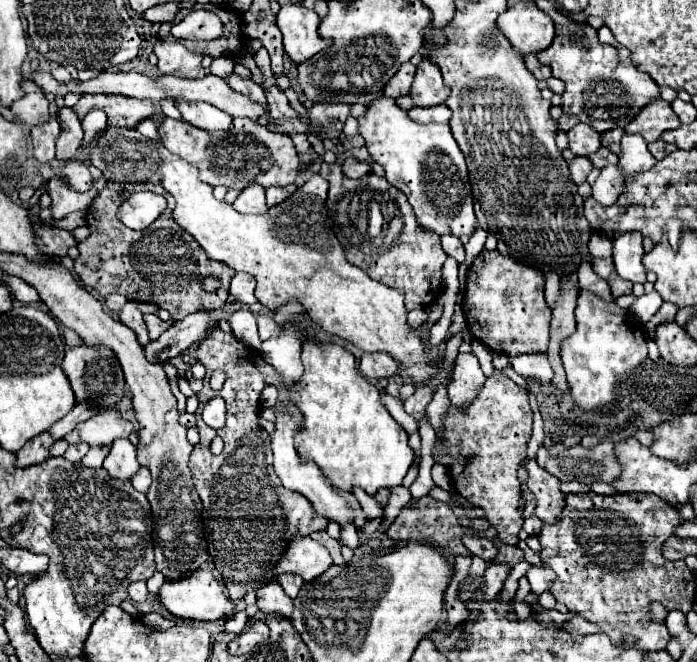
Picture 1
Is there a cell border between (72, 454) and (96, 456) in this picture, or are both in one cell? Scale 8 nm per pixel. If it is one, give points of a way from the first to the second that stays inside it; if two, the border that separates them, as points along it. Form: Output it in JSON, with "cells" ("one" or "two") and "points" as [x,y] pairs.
{"cells":"two","points":[[74,463],[79,462],[88,453],[89,447]]}

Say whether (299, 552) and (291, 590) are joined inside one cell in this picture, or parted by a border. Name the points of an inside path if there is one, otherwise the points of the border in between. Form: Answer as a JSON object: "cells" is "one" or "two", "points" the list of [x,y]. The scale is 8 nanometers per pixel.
{"cells":"two","points":[[277,575],[298,575],[299,577],[303,578],[303,581],[305,583]]}

